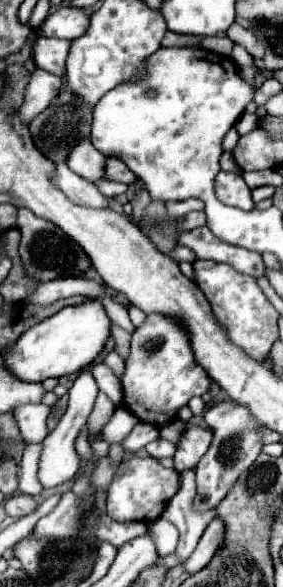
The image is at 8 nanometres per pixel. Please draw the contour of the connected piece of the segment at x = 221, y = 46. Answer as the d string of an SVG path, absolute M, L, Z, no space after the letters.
M206 37L203 39L203 49L228 57L232 50L232 41L228 37Z

